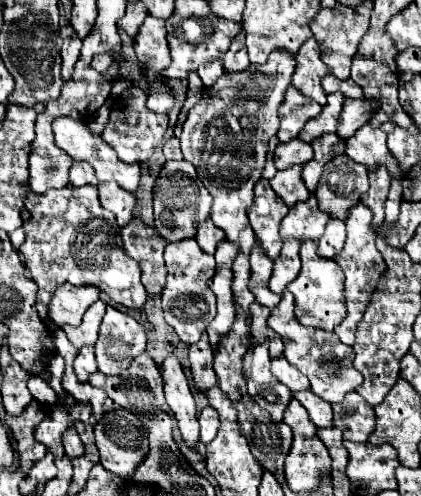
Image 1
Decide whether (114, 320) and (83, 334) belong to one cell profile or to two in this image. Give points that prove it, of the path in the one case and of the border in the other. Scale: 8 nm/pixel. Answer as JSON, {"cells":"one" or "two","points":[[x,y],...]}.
{"cells":"two","points":[[95,347],[96,341],[98,340],[99,328],[106,314],[106,306]]}

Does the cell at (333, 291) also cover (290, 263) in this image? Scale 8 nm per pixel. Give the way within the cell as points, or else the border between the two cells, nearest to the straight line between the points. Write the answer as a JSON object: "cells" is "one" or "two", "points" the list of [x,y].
{"cells":"two","points":[[287,289],[287,286],[293,280],[295,280],[295,278],[299,275],[299,272],[302,268],[302,262],[300,257],[302,241]]}

